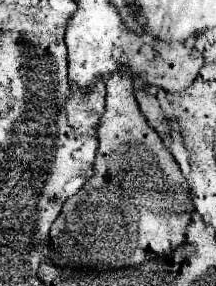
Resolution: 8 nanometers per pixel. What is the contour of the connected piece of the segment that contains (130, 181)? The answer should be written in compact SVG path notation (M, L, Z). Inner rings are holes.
M119 69L113 71L105 79L107 87L107 103L105 113L101 115L97 137L99 147L93 163L93 175L87 179L85 187L81 187L73 197L63 203L63 209L55 223L51 225L51 253L49 261L53 265L89 265L95 269L119 269L119 267L133 267L153 257L171 255L185 241L185 227L191 221L193 201L191 189L179 171L177 161L173 159L171 151L163 145L161 137L147 125L145 117L139 111L133 93L131 71ZM135 247L151 247L145 249L143 257L135 257Z

